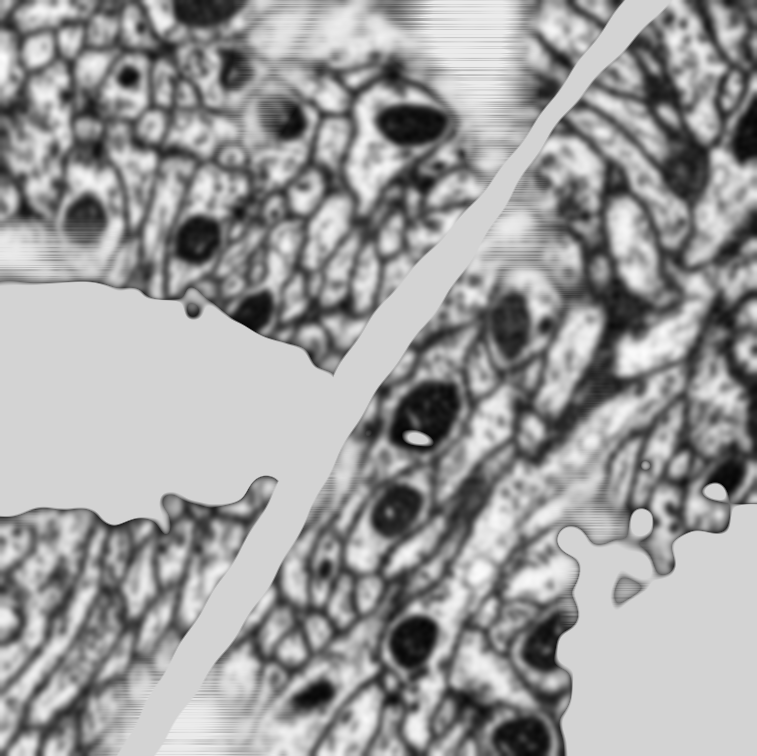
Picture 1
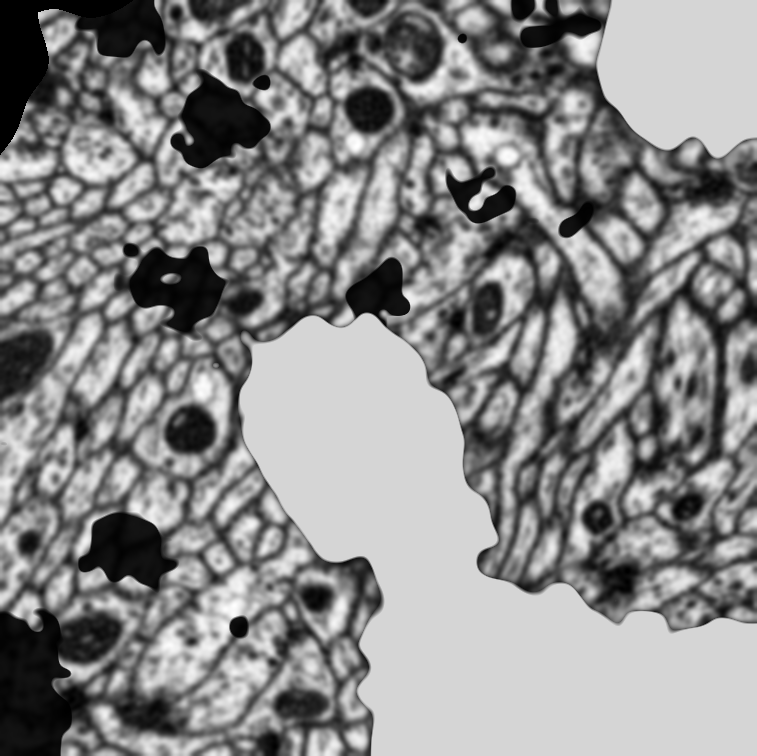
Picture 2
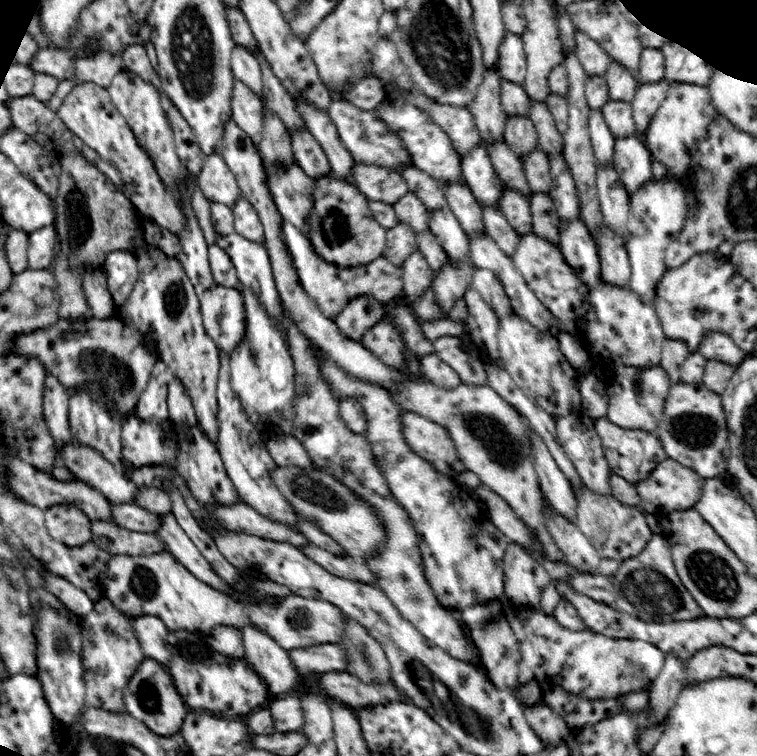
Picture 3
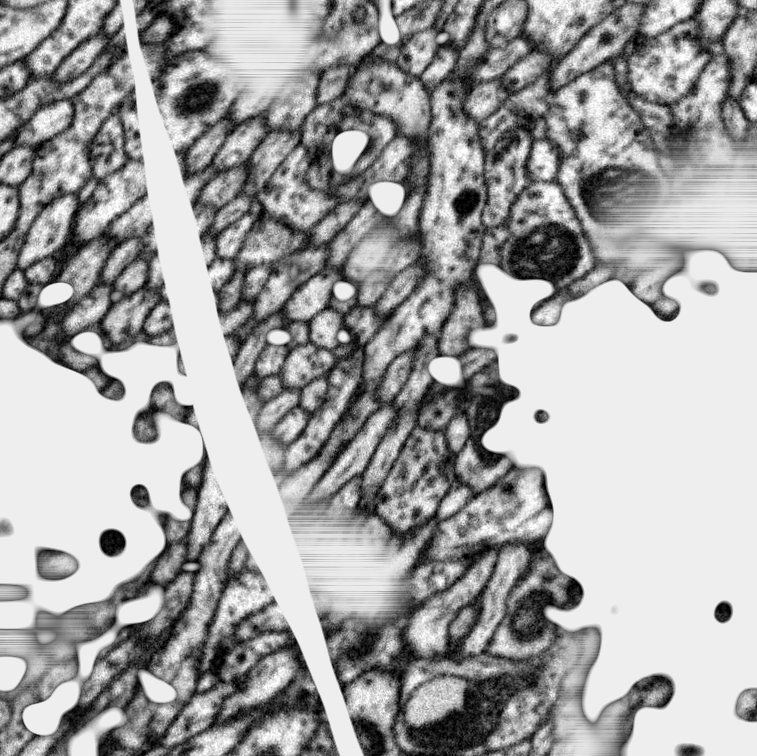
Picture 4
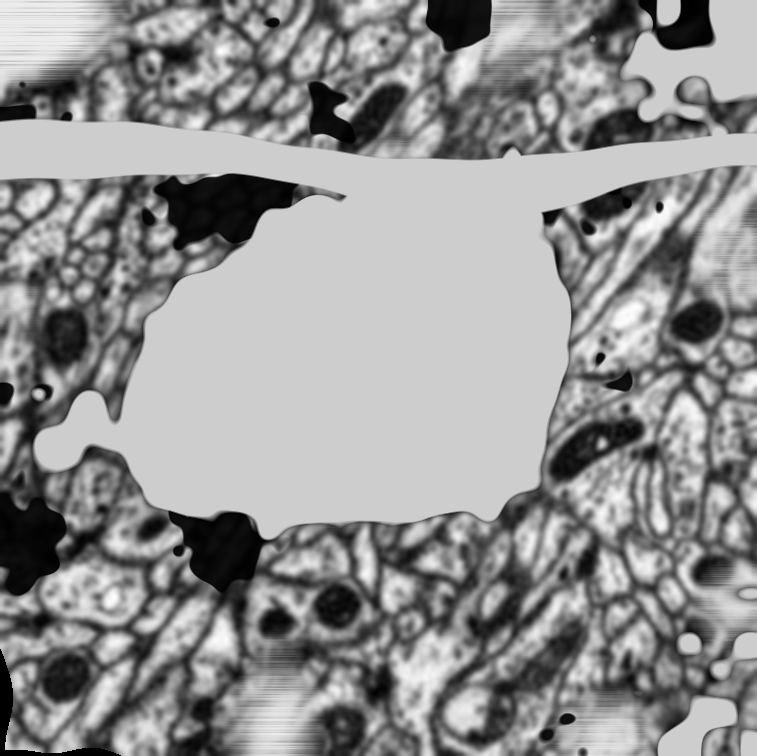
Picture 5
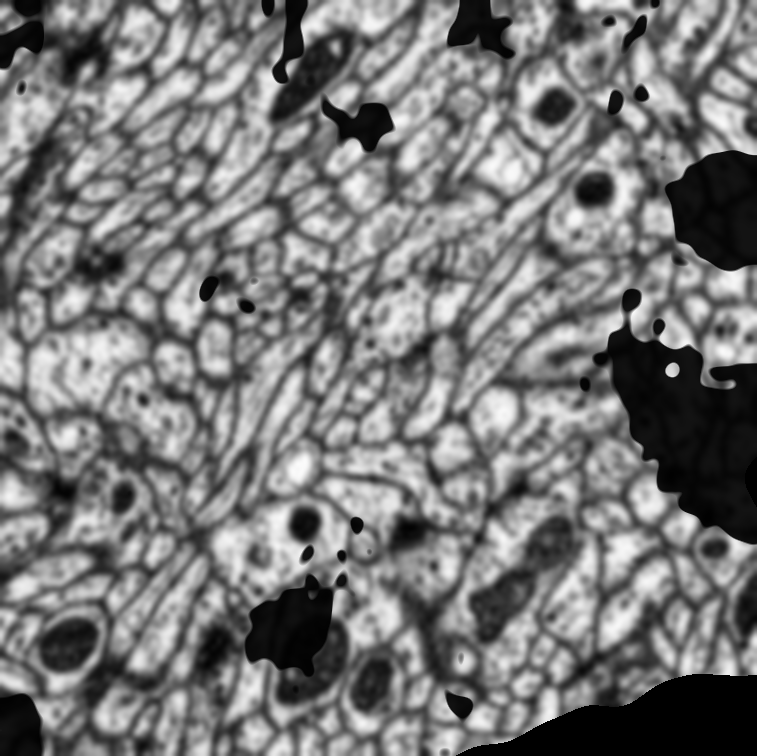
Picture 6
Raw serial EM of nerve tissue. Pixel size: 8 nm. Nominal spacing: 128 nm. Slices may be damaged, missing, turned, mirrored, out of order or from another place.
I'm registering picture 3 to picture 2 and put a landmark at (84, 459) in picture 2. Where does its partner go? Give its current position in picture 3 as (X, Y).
(326, 106)

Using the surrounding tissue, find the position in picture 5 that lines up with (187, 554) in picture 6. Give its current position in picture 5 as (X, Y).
(197, 612)

